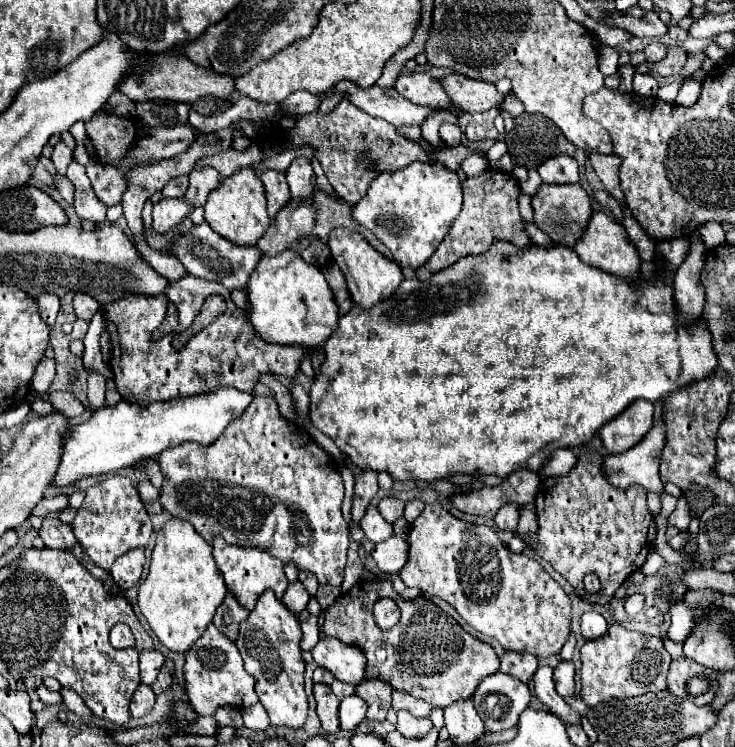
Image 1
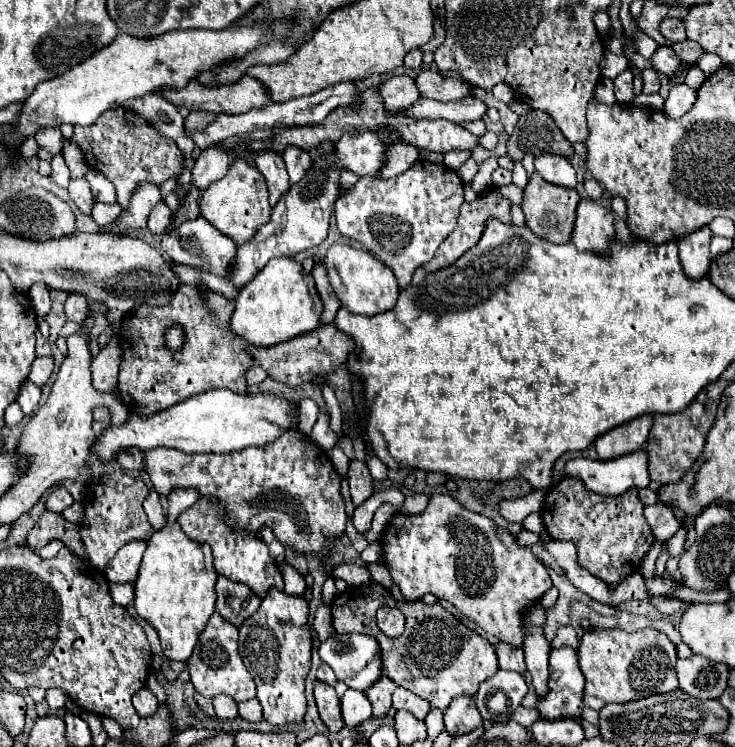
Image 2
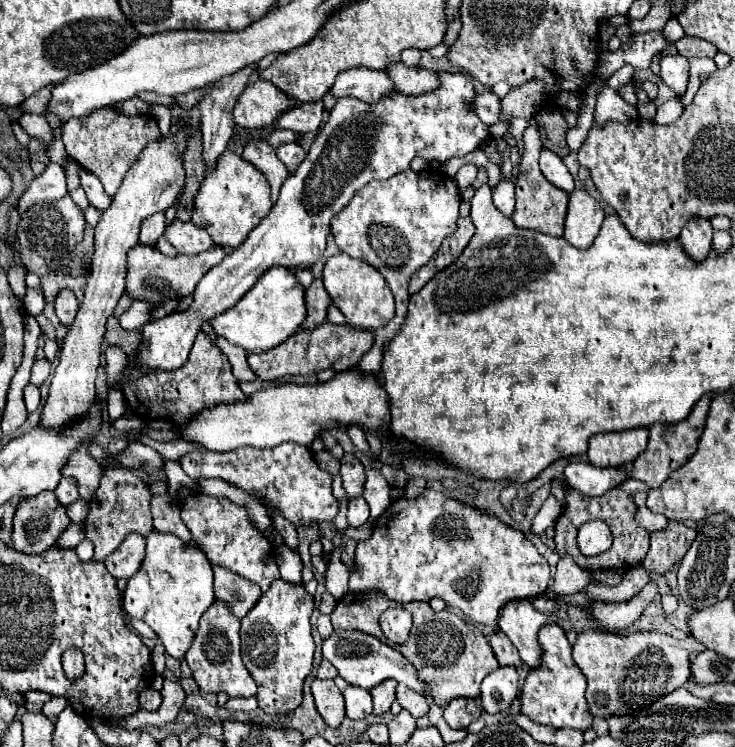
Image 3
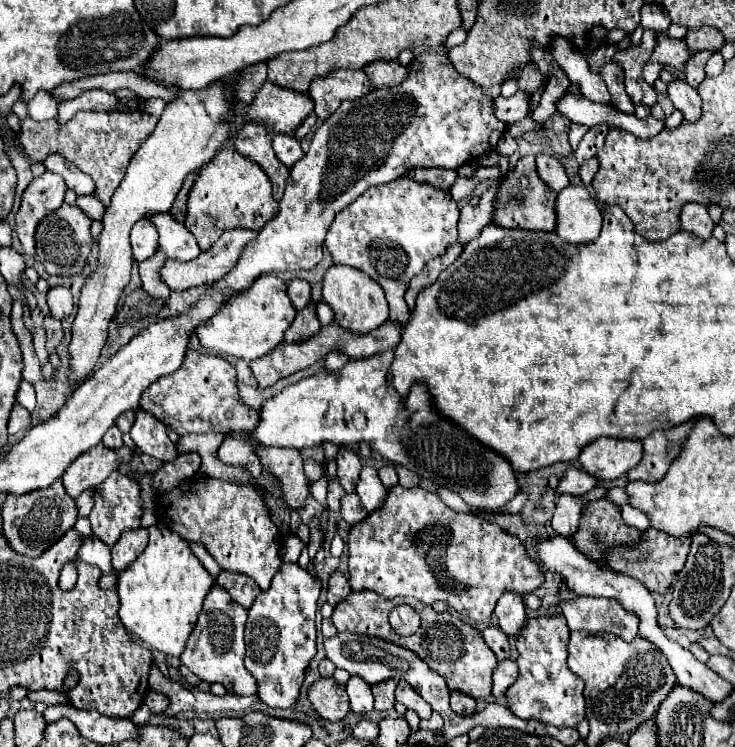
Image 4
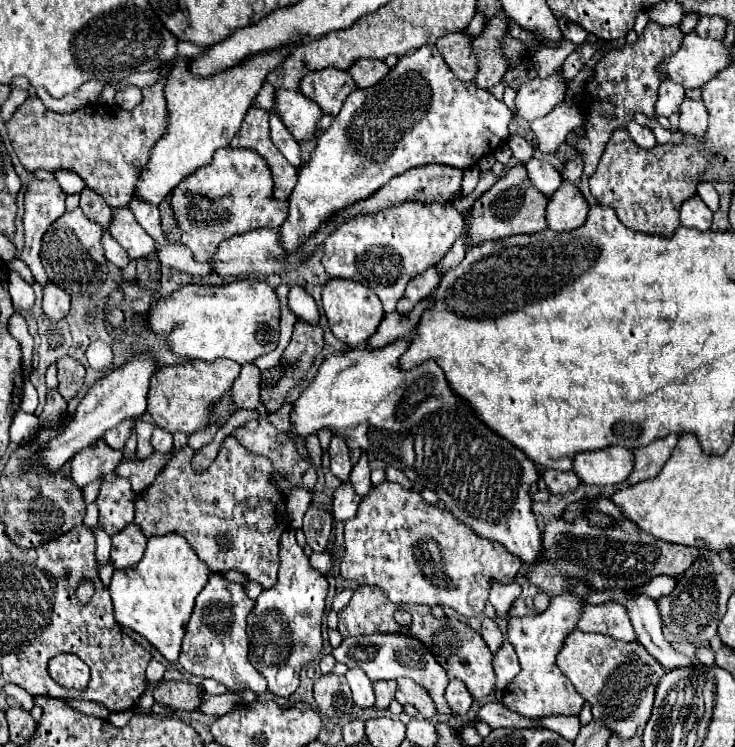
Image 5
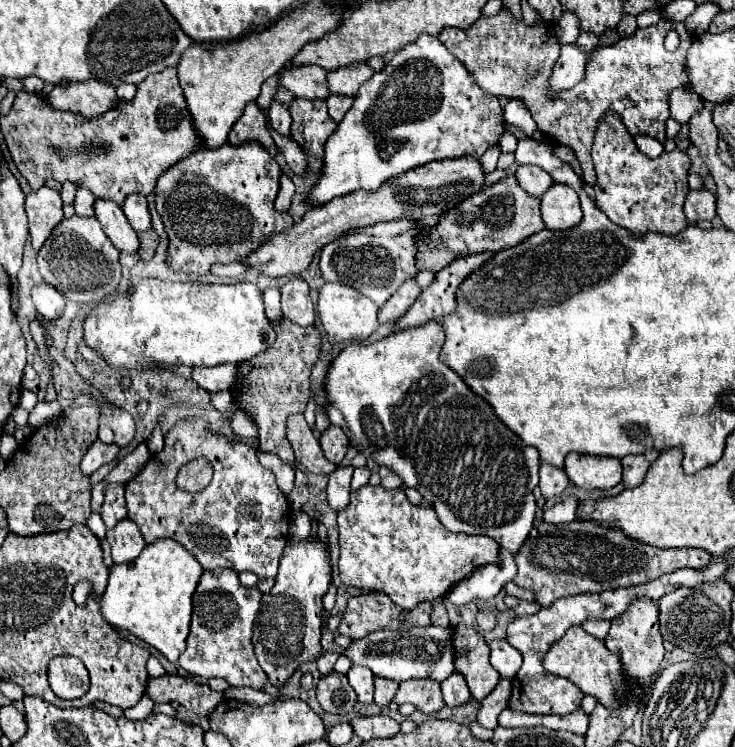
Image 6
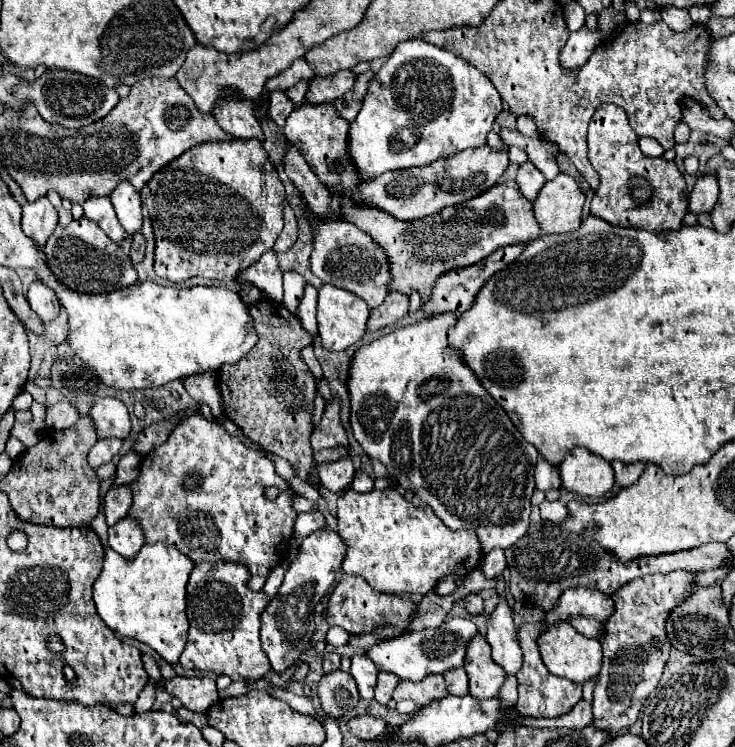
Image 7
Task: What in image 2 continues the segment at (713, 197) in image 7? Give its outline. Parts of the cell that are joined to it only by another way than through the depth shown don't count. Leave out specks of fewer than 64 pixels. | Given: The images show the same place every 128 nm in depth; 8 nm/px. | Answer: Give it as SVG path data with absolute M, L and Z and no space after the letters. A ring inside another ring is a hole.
M708 226L682 236L678 240L678 248L680 248L680 262L684 268L684 274L690 280L700 280L708 274L712 256L710 256L710 238L712 232Z

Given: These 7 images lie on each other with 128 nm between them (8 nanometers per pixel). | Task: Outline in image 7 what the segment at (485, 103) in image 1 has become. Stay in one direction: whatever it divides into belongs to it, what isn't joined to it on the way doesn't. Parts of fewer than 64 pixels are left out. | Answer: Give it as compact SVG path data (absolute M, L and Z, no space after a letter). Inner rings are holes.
M340 70L332 76L316 76L310 82L310 90L306 94L306 102L310 104L330 104L352 90L356 82L356 74L352 70Z

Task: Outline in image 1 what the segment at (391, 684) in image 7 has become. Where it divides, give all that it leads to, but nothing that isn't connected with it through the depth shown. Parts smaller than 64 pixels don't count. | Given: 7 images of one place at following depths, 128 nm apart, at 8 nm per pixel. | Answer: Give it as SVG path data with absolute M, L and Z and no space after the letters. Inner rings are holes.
M366 680L356 686L356 694L368 704L368 718L370 720L384 720L386 712L390 710L390 692L392 686L380 680Z

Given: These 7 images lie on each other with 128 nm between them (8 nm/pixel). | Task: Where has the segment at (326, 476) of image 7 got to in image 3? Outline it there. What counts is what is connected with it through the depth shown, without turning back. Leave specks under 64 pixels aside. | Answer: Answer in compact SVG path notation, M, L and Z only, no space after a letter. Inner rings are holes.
M352 498L348 502L348 524L350 526L358 528L358 526L366 524L368 516L370 516L370 508L368 508L364 498Z

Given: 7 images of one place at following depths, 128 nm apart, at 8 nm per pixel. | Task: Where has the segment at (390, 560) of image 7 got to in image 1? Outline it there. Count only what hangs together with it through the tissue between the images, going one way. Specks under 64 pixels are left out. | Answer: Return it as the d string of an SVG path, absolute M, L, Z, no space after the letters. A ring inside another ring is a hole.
M428 504L424 512L418 516L418 520L412 524L408 544L408 562L400 570L400 578L406 586L416 586L426 596L438 596L446 600L474 630L496 638L504 646L504 650L528 652L536 658L560 654L562 646L570 636L570 596L536 560L524 554L512 554L498 540L492 528L462 522L448 514L440 504Z

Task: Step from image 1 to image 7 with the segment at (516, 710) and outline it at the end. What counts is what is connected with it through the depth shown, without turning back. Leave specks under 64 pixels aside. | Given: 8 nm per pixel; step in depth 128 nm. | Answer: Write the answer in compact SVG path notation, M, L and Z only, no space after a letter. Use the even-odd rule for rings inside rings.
M498 576L496 590L500 594L500 604L496 606L492 618L488 620L486 640L492 648L492 660L504 668L506 674L516 674L522 666L522 650L518 646L513 610L506 602L506 584L503 576Z

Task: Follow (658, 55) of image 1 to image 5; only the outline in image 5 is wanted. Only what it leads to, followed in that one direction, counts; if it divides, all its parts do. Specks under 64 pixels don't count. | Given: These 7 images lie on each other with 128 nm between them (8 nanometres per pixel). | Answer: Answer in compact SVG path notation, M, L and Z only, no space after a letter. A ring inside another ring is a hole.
M684 98L682 104L680 104L680 122L678 122L678 126L684 134L702 136L708 128L706 106L700 100Z

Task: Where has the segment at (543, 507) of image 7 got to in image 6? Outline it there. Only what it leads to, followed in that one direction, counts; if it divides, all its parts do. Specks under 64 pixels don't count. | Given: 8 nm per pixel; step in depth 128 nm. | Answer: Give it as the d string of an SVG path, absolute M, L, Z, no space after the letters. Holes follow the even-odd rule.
M574 496L564 498L562 502L558 502L556 506L552 506L550 510L544 510L544 520L548 524L562 524L562 522L572 522L576 520L576 512L578 512L580 500Z

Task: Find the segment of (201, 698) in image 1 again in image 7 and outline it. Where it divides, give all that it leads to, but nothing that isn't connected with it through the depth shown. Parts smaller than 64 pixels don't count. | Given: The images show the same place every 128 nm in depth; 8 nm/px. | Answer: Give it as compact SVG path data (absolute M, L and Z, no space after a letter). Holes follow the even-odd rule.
M218 562L218 564L196 564L190 582L188 582L188 620L190 620L190 634L188 644L180 656L182 668L192 668L200 672L214 672L214 674L226 674L232 680L258 680L264 678L270 670L268 658L264 656L264 650L260 646L260 614L268 606L268 596L264 590L250 590L246 586L250 578L250 572L242 564L230 564L230 562Z

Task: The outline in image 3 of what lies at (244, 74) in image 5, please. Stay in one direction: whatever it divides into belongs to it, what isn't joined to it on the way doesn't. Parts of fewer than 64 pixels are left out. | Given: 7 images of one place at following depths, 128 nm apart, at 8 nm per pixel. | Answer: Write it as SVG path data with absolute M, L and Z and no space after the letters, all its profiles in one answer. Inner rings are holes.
M182 126L178 134L162 136L160 142L152 142L144 148L144 152L138 156L130 172L126 174L118 194L112 200L112 206L104 210L102 220L96 226L94 234L94 256L92 256L92 268L84 292L84 302L80 304L78 316L74 324L68 330L68 336L62 342L60 348L60 364L56 366L48 400L42 408L38 426L48 428L52 432L62 432L66 426L82 420L96 398L94 380L100 366L100 344L102 336L106 332L106 320L116 308L120 296L126 288L126 252L134 244L138 244L138 230L140 224L156 214L166 212L178 192L184 186L184 166L182 156L186 150L188 140L188 128Z

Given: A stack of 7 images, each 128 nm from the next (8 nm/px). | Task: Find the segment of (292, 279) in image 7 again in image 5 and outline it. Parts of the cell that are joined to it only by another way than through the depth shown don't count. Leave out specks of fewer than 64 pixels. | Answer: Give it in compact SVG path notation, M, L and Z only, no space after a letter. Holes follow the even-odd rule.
M292 286L292 288L290 288L288 302L290 302L290 310L292 310L298 318L302 318L302 320L306 320L306 322L310 322L310 324L312 324L312 322L318 324L318 320L320 320L318 306L316 306L314 298L312 298L302 286Z

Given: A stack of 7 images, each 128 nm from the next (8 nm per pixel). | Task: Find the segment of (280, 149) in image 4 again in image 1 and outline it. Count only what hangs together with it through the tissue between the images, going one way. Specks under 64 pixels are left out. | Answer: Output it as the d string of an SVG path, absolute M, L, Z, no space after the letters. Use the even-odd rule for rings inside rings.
M308 158L292 160L290 168L286 170L286 180L290 184L290 192L292 192L294 198L308 200L308 196L314 196L316 188L310 180L310 174L314 174L314 172L312 172L312 166L310 166Z

